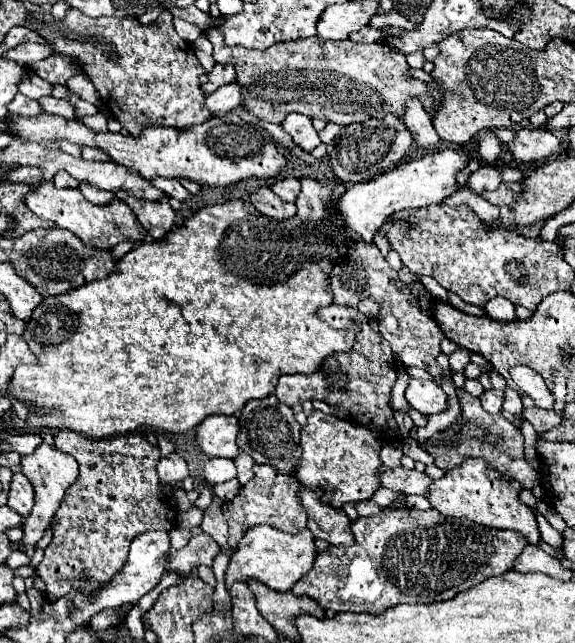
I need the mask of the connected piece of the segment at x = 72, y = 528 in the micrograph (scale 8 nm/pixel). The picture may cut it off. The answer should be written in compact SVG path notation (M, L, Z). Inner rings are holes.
M59 430L55 434L55 444L59 452L71 454L79 462L79 478L73 486L69 486L61 508L55 514L53 520L53 540L45 548L43 562L37 566L39 576L47 584L45 596L49 600L57 600L65 596L69 590L81 590L85 594L95 592L97 588L105 586L113 574L121 570L121 566L127 562L129 544L131 540L146 531L169 531L176 524L177 510L171 506L169 500L161 500L159 490L159 478L155 472L155 466L159 462L159 446L149 444L149 440L143 436L143 432L133 434L121 434L113 438L87 438L77 432Z

